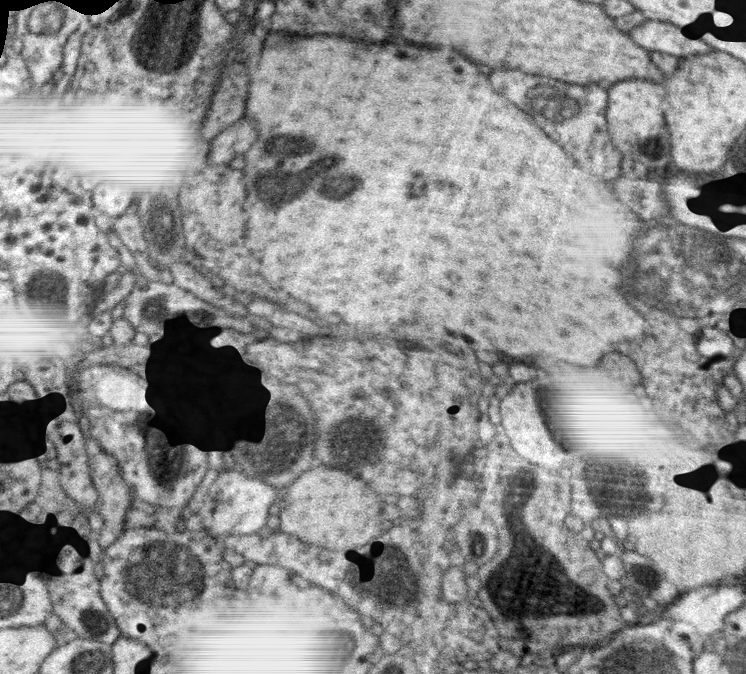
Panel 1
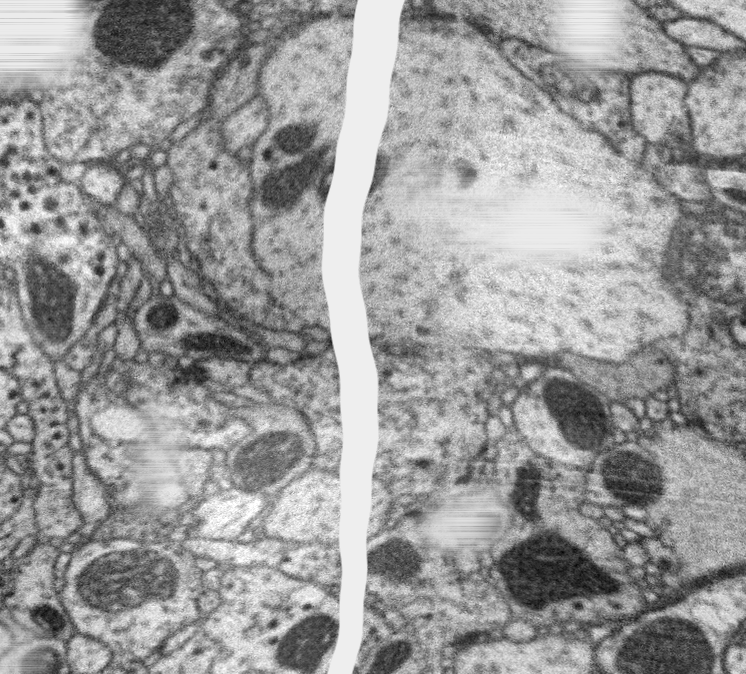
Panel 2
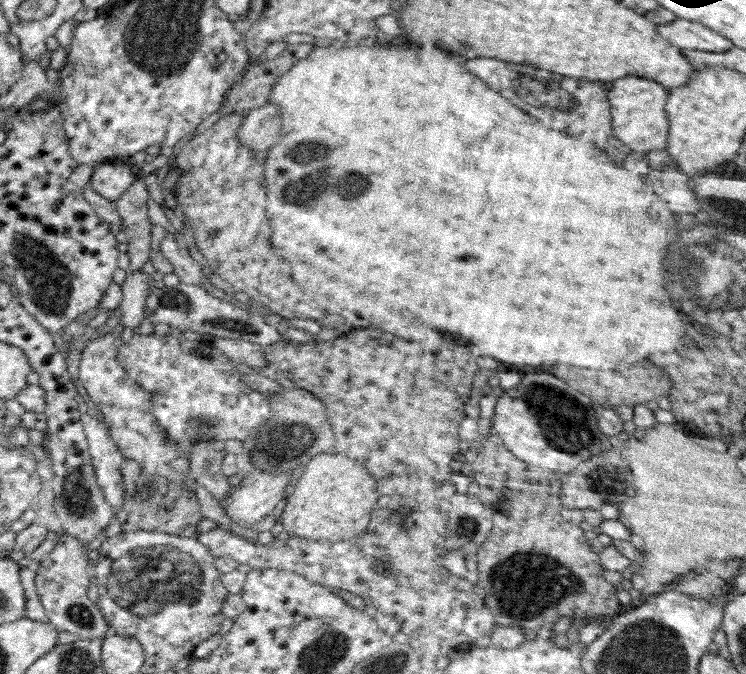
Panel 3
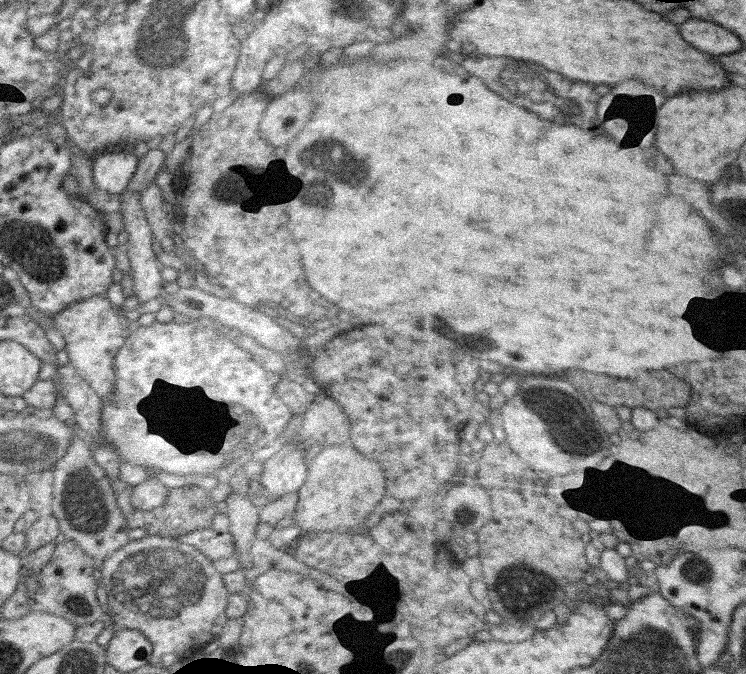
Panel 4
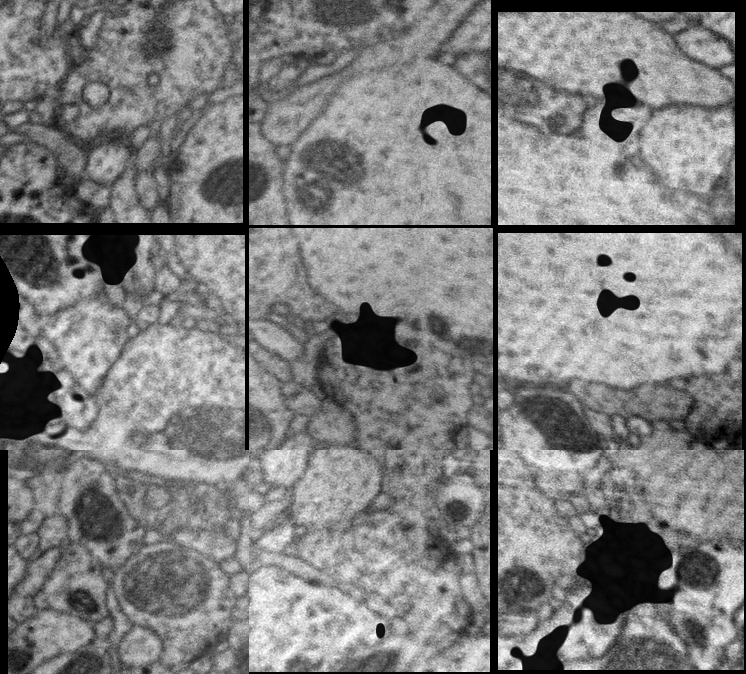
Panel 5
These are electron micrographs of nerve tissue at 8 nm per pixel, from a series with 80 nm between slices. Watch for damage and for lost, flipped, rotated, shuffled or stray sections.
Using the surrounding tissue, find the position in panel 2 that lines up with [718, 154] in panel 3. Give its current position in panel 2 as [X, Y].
[738, 149]

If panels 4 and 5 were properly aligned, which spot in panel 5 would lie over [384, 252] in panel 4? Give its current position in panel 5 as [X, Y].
[380, 255]

